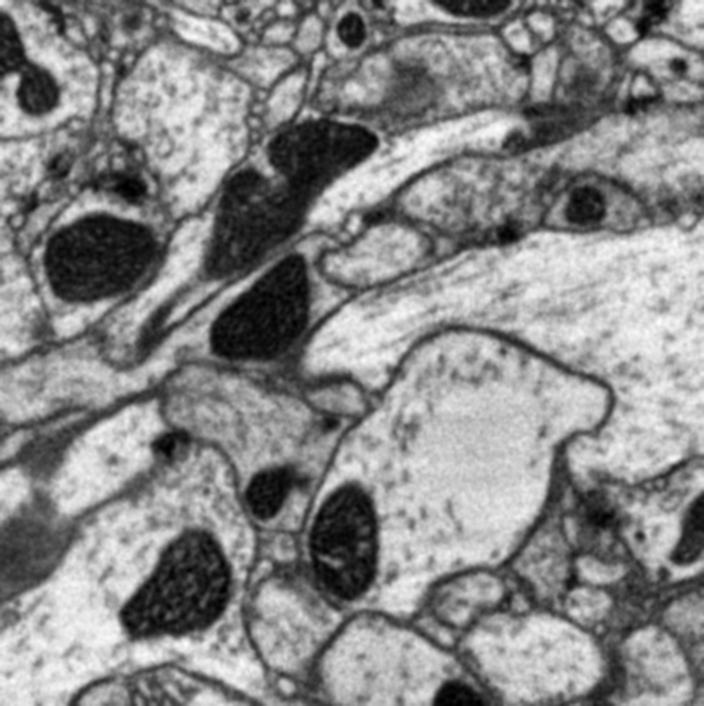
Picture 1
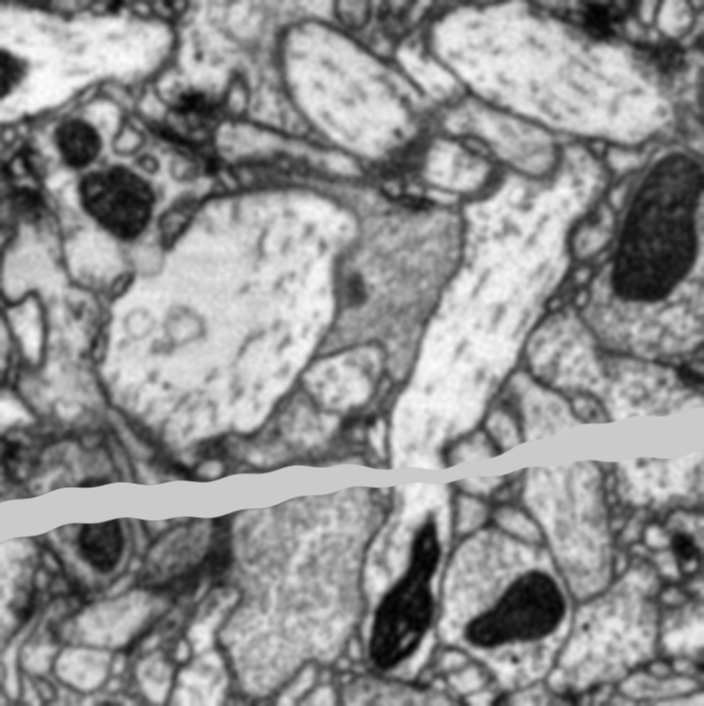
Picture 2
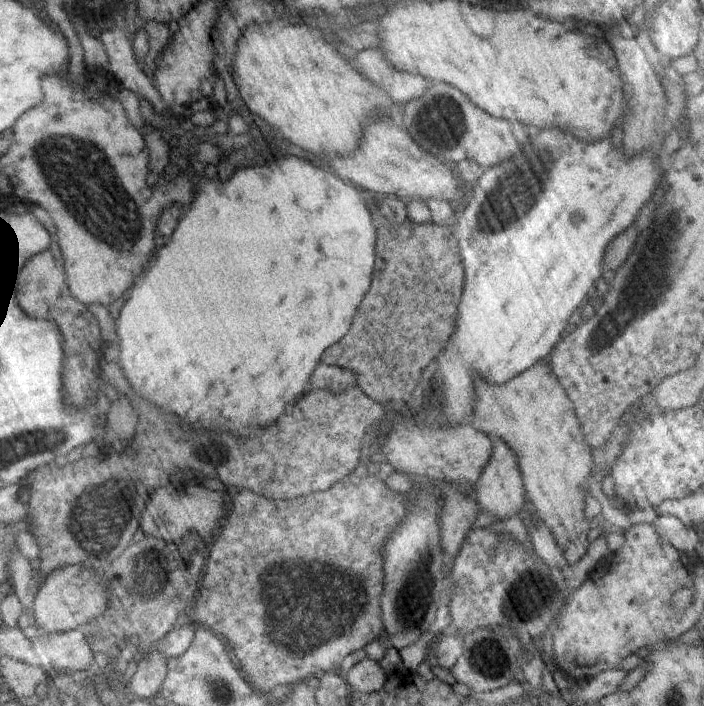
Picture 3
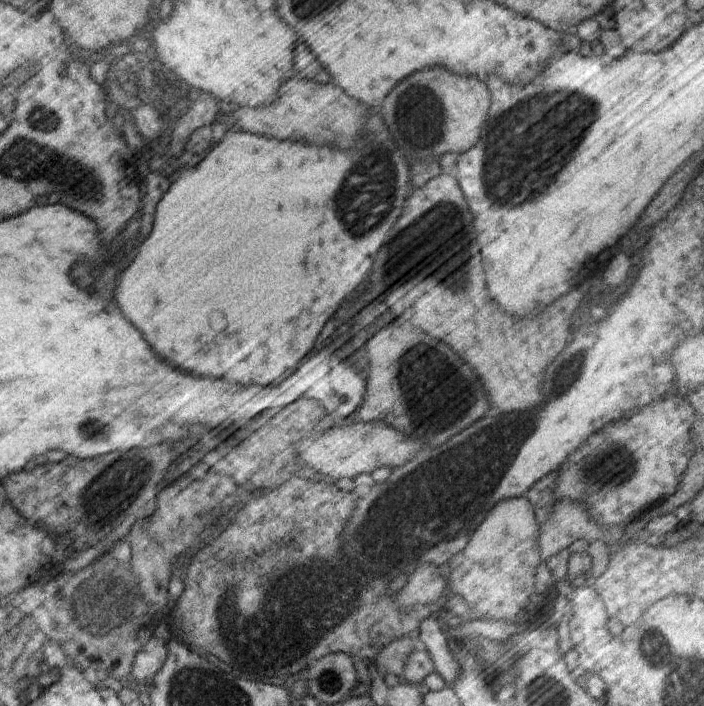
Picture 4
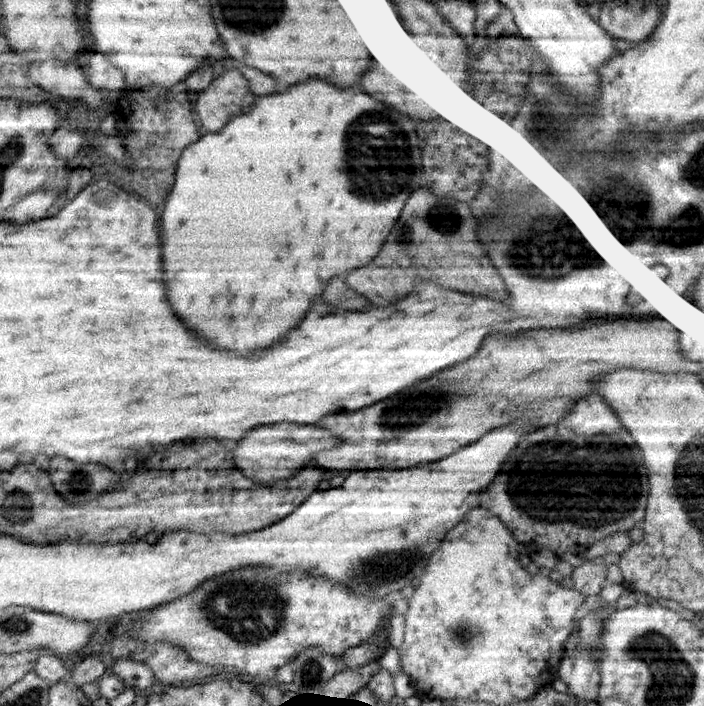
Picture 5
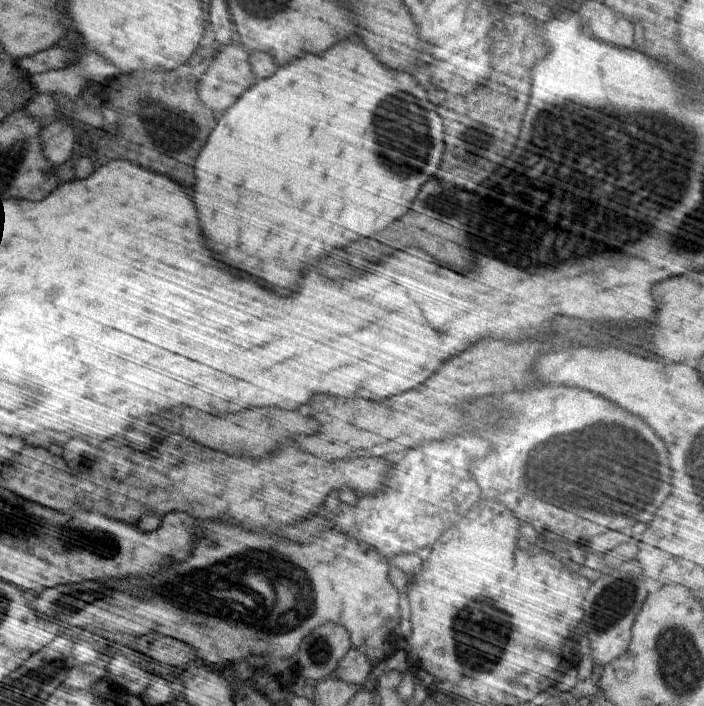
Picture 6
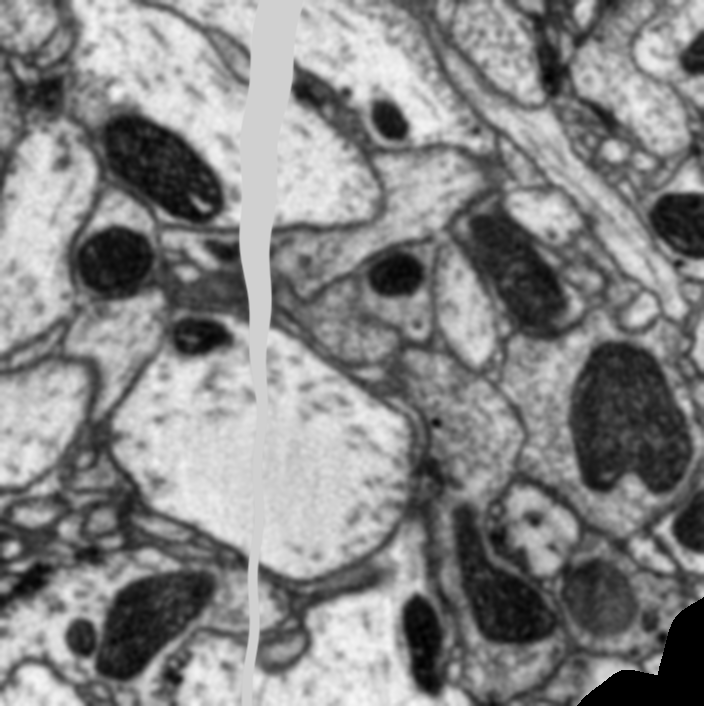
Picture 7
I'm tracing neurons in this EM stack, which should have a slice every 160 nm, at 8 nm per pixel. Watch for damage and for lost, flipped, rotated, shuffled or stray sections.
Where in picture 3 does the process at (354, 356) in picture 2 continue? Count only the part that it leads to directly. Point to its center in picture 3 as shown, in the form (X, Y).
(327, 378)

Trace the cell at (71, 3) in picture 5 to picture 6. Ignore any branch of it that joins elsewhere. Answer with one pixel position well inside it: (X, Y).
(22, 5)

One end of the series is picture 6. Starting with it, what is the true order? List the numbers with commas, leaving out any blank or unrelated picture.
6, 5, 1, 4, 7, 3, 2

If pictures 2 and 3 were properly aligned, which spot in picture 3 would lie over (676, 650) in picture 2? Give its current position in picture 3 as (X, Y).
(674, 634)

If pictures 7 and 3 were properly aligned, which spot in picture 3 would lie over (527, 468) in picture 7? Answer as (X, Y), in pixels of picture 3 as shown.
(249, 505)

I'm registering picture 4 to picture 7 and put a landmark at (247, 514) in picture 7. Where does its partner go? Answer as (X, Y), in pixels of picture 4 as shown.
(184, 263)

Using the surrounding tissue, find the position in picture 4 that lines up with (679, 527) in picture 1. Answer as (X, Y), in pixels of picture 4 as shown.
(41, 151)

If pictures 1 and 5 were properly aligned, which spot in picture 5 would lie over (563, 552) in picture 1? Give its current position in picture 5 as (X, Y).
(145, 148)

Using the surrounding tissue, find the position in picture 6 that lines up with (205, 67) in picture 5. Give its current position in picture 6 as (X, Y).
(219, 54)

